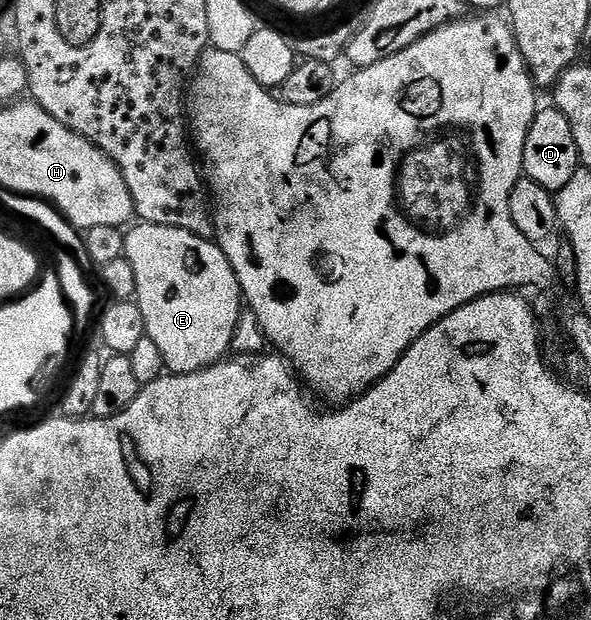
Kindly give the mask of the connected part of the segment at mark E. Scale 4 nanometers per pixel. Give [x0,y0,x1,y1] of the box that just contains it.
[124,222,244,376]

